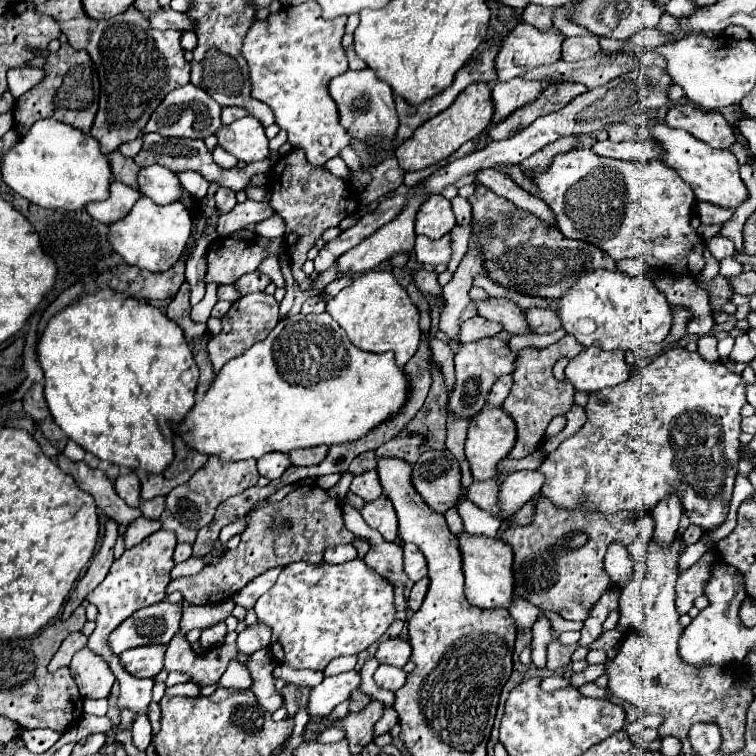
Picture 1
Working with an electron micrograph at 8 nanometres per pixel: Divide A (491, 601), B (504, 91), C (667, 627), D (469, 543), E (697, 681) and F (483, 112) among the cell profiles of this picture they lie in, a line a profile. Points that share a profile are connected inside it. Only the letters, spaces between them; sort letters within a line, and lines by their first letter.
A D
B
C E
F

